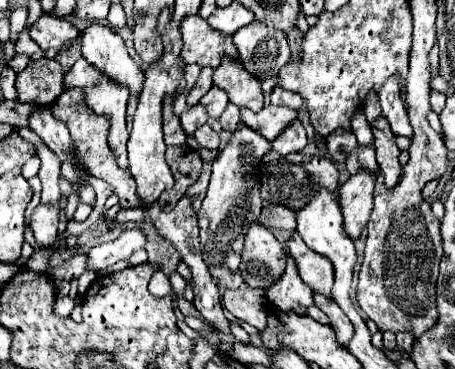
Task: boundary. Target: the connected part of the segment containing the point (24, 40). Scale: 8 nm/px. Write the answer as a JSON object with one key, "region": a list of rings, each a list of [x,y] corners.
{"region":[[[22,30],[20,36],[18,36],[18,42],[16,42],[16,52],[26,54],[26,56],[32,56],[32,54],[38,52],[38,50],[40,50],[40,48],[38,48],[38,44],[30,38],[28,30]]]}

